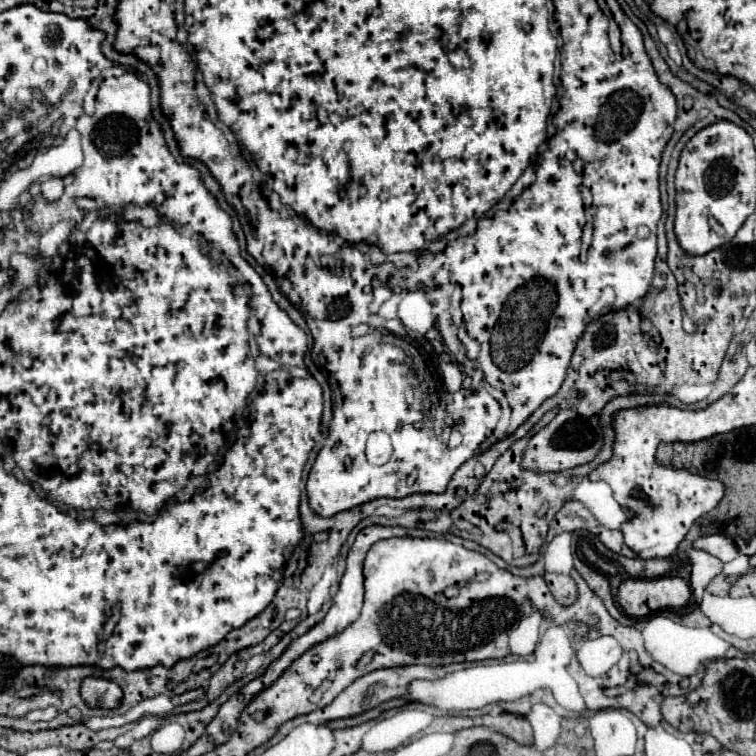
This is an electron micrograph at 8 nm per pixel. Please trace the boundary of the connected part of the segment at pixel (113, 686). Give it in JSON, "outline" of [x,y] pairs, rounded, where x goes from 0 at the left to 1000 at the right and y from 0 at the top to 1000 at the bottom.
{"outline":[[[112,896],[107,903],[107,922],[118,935],[155,935],[160,927],[160,909],[149,901],[142,898],[126,898],[126,896]]]}

